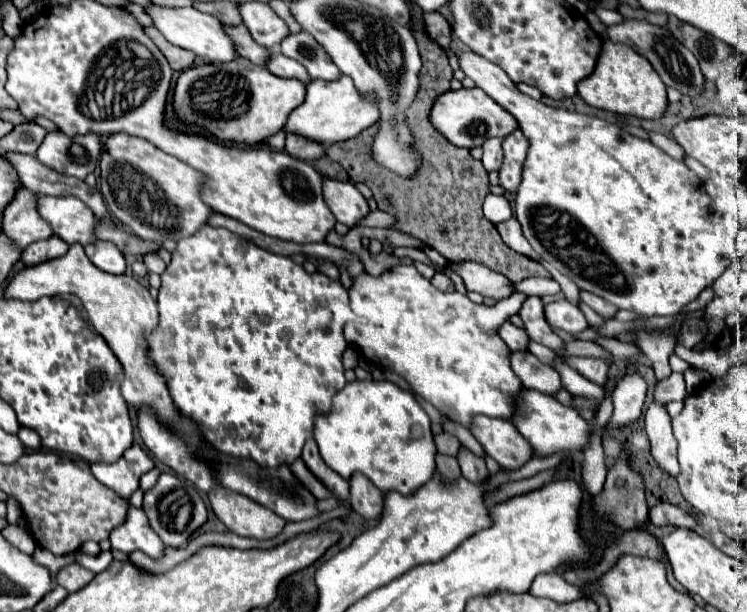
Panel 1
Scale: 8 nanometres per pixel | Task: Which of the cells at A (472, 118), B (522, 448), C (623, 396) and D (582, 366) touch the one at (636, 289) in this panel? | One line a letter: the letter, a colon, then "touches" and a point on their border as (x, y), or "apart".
A: touches (499, 104)
B: apart
C: apart
D: apart

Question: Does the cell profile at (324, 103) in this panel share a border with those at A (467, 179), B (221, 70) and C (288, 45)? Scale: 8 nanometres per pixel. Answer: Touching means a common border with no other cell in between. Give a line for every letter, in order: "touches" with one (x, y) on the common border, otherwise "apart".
A: touches (353, 136)
B: touches (295, 106)
C: touches (327, 79)

